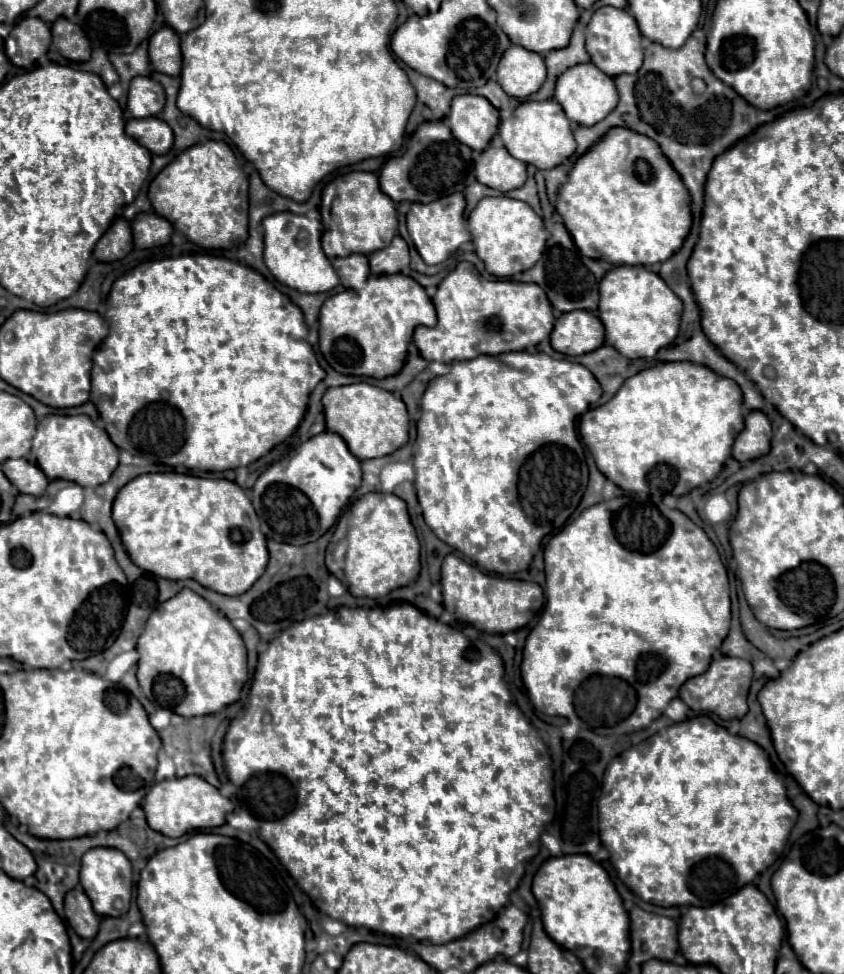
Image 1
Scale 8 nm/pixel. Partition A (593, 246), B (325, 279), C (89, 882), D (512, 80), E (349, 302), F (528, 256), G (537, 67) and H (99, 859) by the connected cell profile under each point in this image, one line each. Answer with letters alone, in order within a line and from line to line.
A
B
C H
D G
E
F

